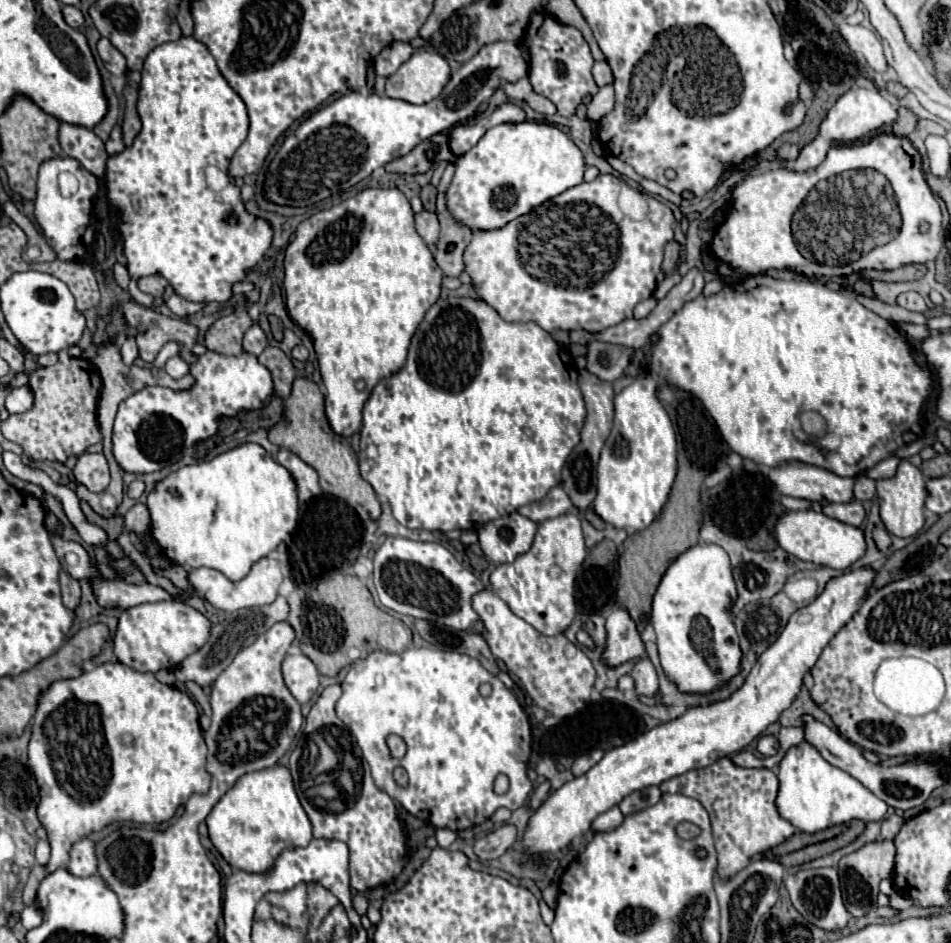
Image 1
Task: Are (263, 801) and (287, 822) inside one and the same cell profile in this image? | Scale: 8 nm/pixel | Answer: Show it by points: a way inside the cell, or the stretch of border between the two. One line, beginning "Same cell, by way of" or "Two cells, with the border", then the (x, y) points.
Same cell, by way of (275, 801), (287, 813)

